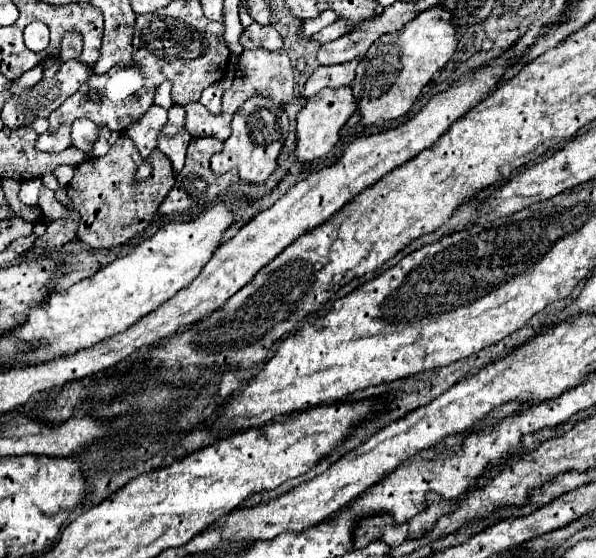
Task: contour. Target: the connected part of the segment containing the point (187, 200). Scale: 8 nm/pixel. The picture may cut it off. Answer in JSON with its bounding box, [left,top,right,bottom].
[160,137,232,215]

